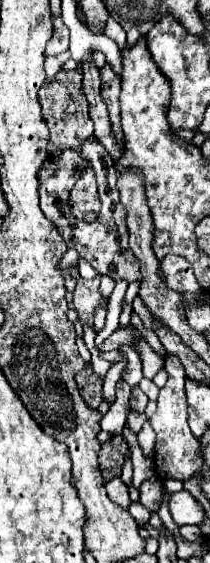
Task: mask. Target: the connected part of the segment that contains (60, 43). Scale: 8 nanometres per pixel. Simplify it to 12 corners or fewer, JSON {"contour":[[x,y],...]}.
{"contour":[[52,17],[52,39],[44,55],[58,55],[69,47],[70,33],[62,19]]}

